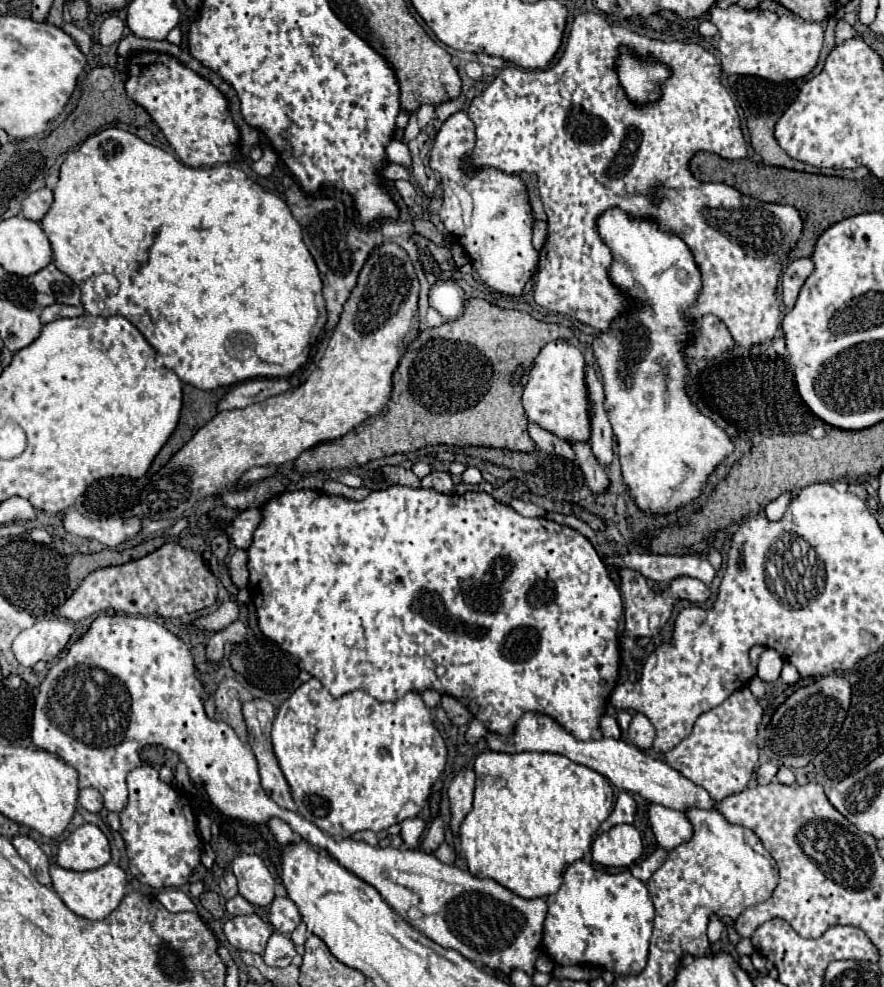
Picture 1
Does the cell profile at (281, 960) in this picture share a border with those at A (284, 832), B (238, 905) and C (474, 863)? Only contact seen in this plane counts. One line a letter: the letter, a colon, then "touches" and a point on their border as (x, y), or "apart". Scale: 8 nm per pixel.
A: apart
B: apart
C: apart

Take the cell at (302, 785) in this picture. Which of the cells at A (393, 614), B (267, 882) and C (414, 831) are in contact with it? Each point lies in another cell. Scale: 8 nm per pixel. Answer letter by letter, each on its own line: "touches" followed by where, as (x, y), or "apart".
A: touches (361, 690)
B: apart
C: touches (409, 818)

